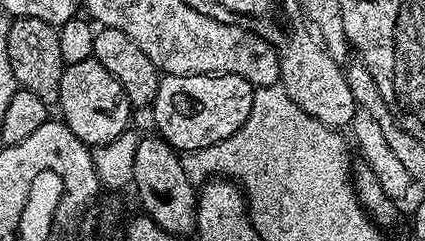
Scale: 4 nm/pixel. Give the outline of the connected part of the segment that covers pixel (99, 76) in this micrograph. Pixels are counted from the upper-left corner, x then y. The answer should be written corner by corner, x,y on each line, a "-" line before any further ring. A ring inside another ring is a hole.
94,57
85,61
68,63
64,66
63,76
59,82
59,102
57,107
58,110
63,110
63,115
61,115
62,122
67,124
68,129
81,142
88,145
98,145
113,141
122,131
128,130
129,124
132,122
133,108
131,102
127,100
125,89
121,89
117,77
113,77
113,73
109,73
109,69
105,69
105,65
101,65

